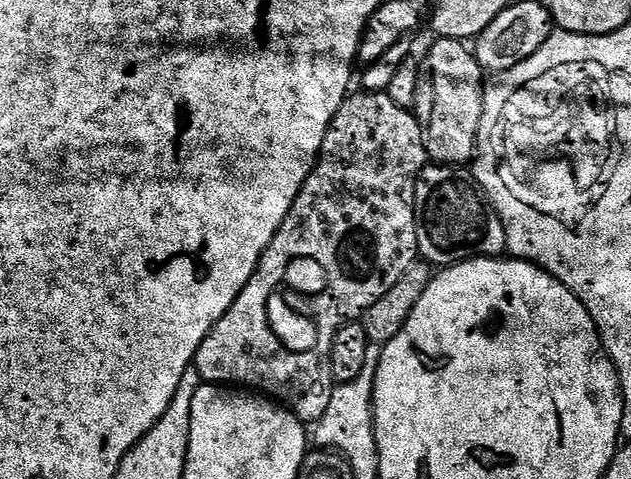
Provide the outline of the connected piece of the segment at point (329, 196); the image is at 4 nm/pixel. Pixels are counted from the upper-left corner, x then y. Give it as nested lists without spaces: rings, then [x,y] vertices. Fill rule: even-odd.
[[[363,89],[357,91],[357,95],[356,92],[349,94],[348,98],[344,100],[344,104],[332,119],[332,124],[328,126],[316,167],[310,173],[310,177],[306,177],[290,213],[286,213],[286,221],[282,221],[278,233],[270,241],[268,248],[264,250],[264,255],[261,257],[259,265],[256,266],[256,272],[250,277],[246,289],[242,289],[242,293],[238,293],[234,305],[230,305],[230,309],[216,322],[214,329],[210,329],[206,341],[202,341],[194,360],[194,370],[200,374],[203,382],[243,385],[245,388],[255,389],[257,392],[279,401],[288,408],[291,414],[296,416],[299,422],[305,425],[319,423],[322,413],[326,413],[326,408],[330,406],[334,384],[330,369],[330,353],[326,349],[326,345],[331,344],[338,329],[342,329],[349,321],[359,320],[364,312],[370,309],[370,305],[374,305],[374,301],[382,301],[382,297],[386,297],[386,293],[390,293],[390,289],[394,289],[394,284],[402,278],[402,273],[406,273],[406,269],[410,269],[410,265],[417,262],[418,259],[416,180],[420,178],[424,168],[430,163],[425,128],[416,120],[416,116],[409,108],[394,105],[394,101],[390,101],[390,97],[385,92]],[[291,307],[296,315],[287,315],[284,312],[290,310]],[[283,327],[288,327],[288,340],[285,343],[283,337],[280,336],[280,330]]]

